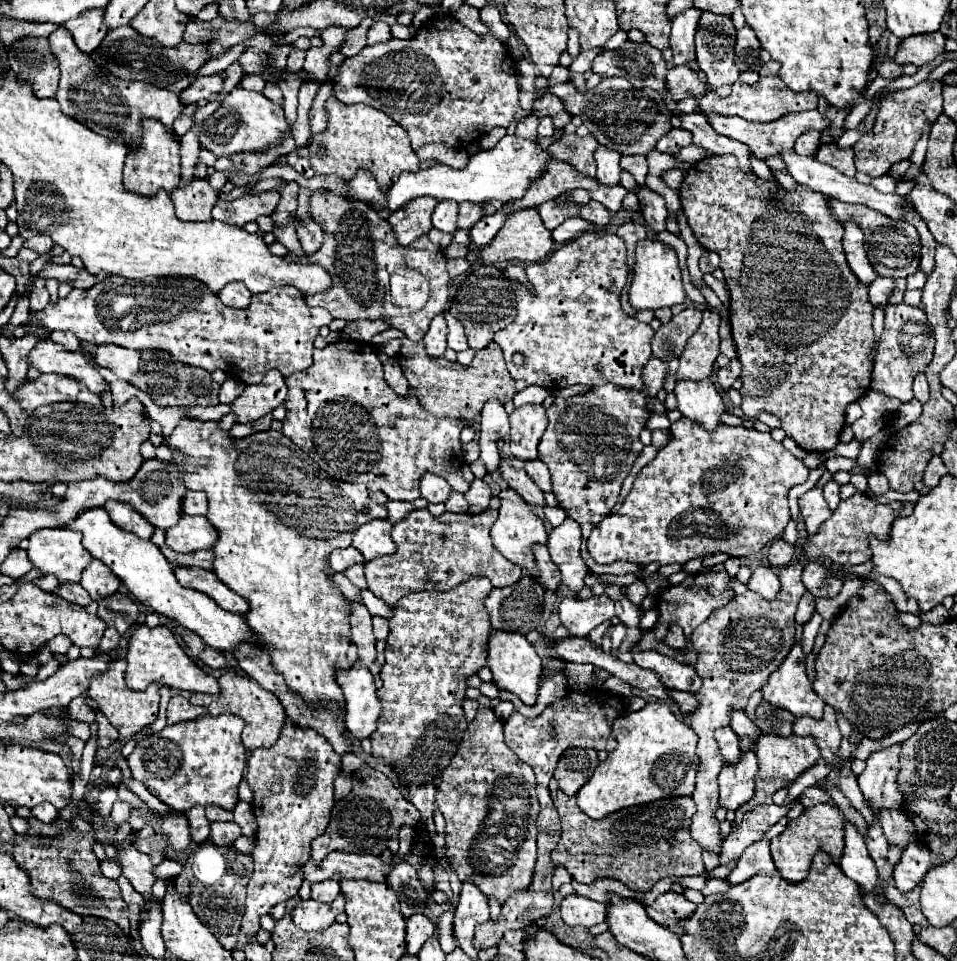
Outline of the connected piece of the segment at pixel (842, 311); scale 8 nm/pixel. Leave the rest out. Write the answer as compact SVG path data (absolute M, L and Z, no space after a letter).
M712 155L704 157L702 161L694 163L682 181L680 187L680 201L682 201L682 211L688 217L688 223L698 239L698 243L708 249L716 251L720 255L720 269L724 271L726 277L726 287L730 291L730 327L732 327L732 337L736 343L738 351L738 361L742 363L742 411L746 417L756 419L760 413L770 413L776 415L782 421L782 429L786 431L788 437L792 437L802 449L806 451L830 451L838 445L840 431L846 423L846 405L854 403L860 399L866 389L870 387L870 371L872 363L868 361L868 353L874 347L874 331L872 331L872 311L874 305L868 299L868 287L864 287L856 275L850 271L844 251L842 251L842 223L830 213L826 205L826 195L818 191L810 191L808 187L796 187L796 193L788 193L782 187L762 181L762 179L748 179L734 155Z

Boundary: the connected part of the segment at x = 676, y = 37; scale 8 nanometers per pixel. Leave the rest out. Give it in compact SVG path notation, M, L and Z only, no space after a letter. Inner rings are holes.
M696 7L686 9L684 13L676 15L672 19L672 33L670 33L670 47L674 51L674 65L688 65L696 61L694 51L694 33L700 19L700 13Z

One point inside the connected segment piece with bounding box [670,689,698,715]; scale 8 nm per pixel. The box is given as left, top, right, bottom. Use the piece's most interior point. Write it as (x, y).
(686, 702)

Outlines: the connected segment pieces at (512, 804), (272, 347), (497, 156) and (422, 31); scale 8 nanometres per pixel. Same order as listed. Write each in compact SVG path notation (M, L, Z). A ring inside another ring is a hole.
M478 707L476 717L468 725L458 753L452 765L444 771L440 785L436 787L436 805L446 819L446 857L450 869L460 881L470 879L486 895L498 899L502 905L508 895L526 891L534 877L536 865L536 821L538 821L538 799L534 771L528 763L522 763L504 743L502 721L490 707Z
M110 275L102 283L90 289L74 289L68 297L60 299L56 305L48 303L48 307L40 313L30 313L32 323L42 323L48 331L72 331L80 341L88 341L94 345L120 345L136 351L168 351L172 357L182 363L202 367L208 373L222 369L230 379L238 379L246 385L260 383L260 379L270 369L278 369L284 377L304 371L312 363L314 339L322 325L332 323L332 315L322 307L308 307L294 287L280 287L262 295L252 295L252 303L246 309L224 307L224 303L206 287L206 283L198 283L196 279L182 277L166 277L166 279L124 279ZM282 299L282 321L276 317L276 301Z
M506 135L504 139L496 143L496 147L488 151L478 151L476 155L472 155L464 169L452 169L448 165L434 165L430 169L420 169L416 173L402 173L400 179L392 183L386 191L378 187L370 171L356 171L354 177L350 177L350 181L340 179L340 183L348 189L350 201L364 201L368 205L386 209L390 213L410 203L410 199L428 197L428 195L432 195L438 201L450 199L456 203L464 203L464 201L484 203L490 199L498 199L506 203L510 199L520 199L526 193L526 189L530 187L530 181L536 179L544 171L544 165L548 159L550 159L548 151L538 149L534 141L526 141L516 135Z
M448 13L436 15L430 23L420 27L410 39L390 39L386 43L374 43L364 47L358 55L344 59L342 71L332 79L334 95L346 103L366 103L402 125L412 141L412 149L426 143L442 143L454 149L466 149L472 141L478 141L492 127L508 127L512 119L524 119L526 113L518 103L516 87L516 63L510 51L494 35L478 35L464 27Z

